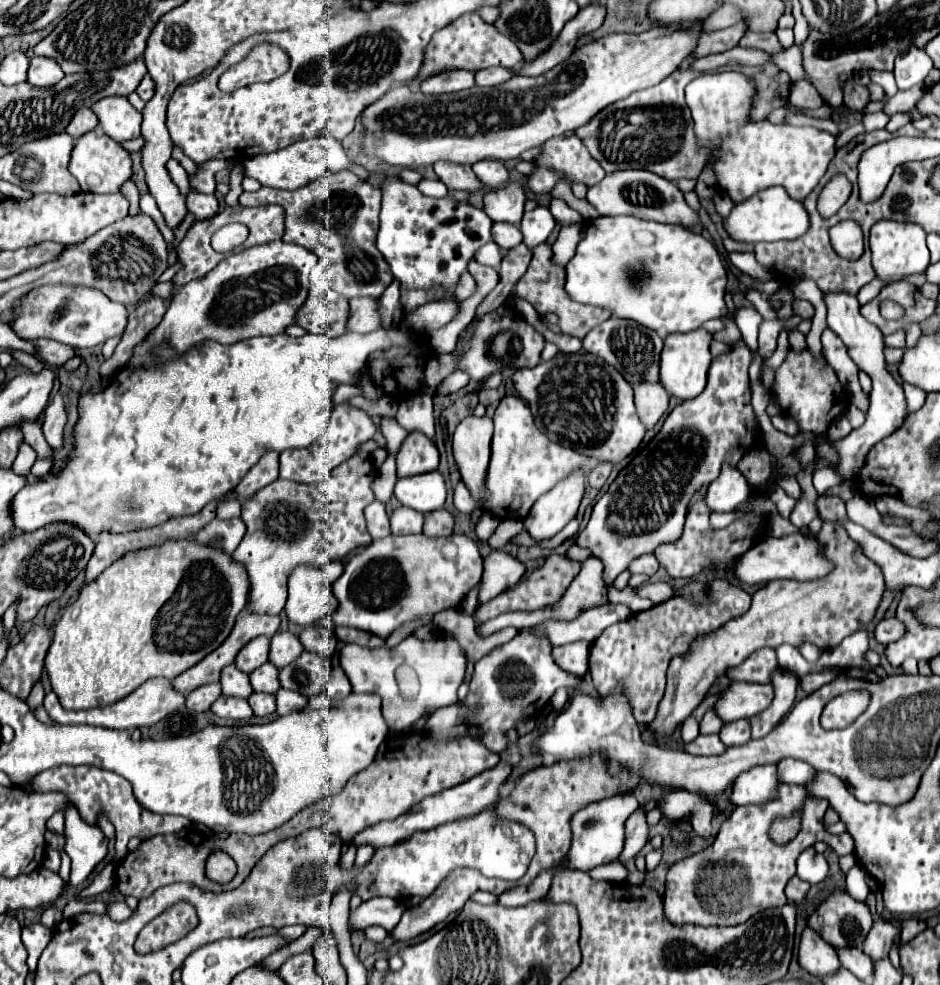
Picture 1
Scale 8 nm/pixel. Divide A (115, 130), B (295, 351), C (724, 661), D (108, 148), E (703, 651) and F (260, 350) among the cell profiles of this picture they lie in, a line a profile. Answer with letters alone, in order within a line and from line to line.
A
B F
C E
D

